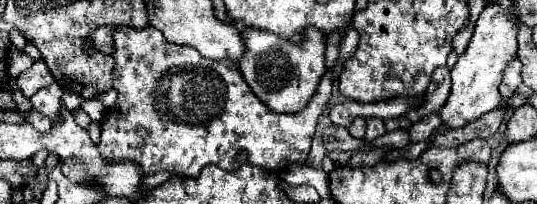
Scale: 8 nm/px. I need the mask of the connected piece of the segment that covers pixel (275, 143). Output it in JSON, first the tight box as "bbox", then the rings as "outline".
{"bbox":[98,26,334,178],"outline":[[[118,26],[114,28],[112,38],[114,38],[112,80],[118,92],[118,100],[108,110],[102,122],[102,134],[98,142],[98,150],[106,158],[106,162],[130,160],[138,164],[144,174],[168,170],[172,174],[180,174],[188,178],[196,178],[206,164],[218,164],[224,170],[236,168],[238,166],[236,156],[240,150],[248,150],[250,164],[268,168],[272,172],[282,172],[292,162],[306,162],[316,120],[330,100],[332,78],[334,78],[332,70],[328,70],[322,76],[314,100],[310,100],[310,104],[302,112],[278,114],[272,112],[264,102],[256,98],[256,94],[242,78],[238,64],[232,60],[216,62],[200,56],[192,48],[170,44],[162,36],[162,32],[154,26],[146,26],[146,28]]]}

